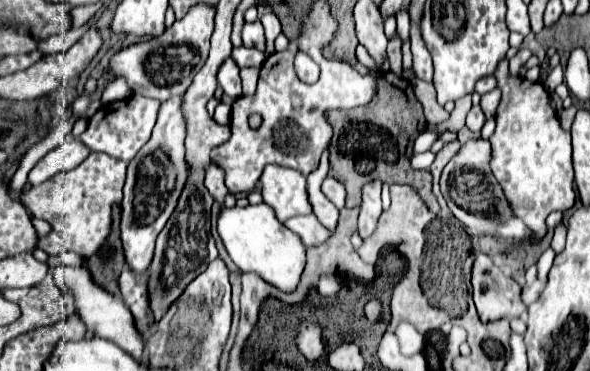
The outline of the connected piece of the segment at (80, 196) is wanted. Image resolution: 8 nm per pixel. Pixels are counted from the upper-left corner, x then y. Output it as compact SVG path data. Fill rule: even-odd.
M91 153L81 165L77 165L75 169L71 171L63 171L63 173L57 173L55 177L47 179L45 183L41 183L39 187L31 187L29 191L23 191L21 193L21 201L23 205L27 207L27 211L37 217L37 219L43 219L47 223L51 223L53 231L45 237L45 239L39 239L39 247L45 249L47 253L51 253L51 243L53 239L61 239L61 247L67 249L67 251L75 251L77 255L81 255L83 259L89 259L93 257L101 245L107 241L107 237L111 235L111 227L113 227L113 217L111 217L111 207L113 205L121 205L123 201L123 183L125 183L125 169L127 169L127 163L119 161L119 159L111 159L109 155L103 155L103 153Z

